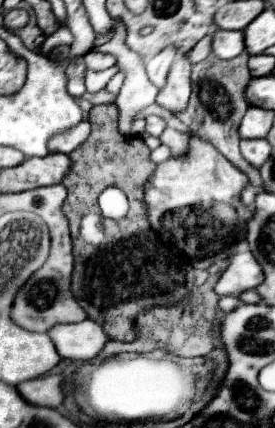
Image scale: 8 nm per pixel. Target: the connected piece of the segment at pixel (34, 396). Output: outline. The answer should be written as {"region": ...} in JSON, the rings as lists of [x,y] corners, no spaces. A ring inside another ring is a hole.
{"region":[[[46,375],[32,381],[24,381],[16,385],[16,389],[34,405],[58,407],[64,399],[64,377],[62,375]]]}

